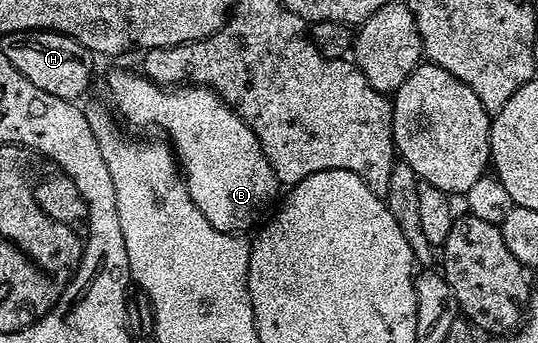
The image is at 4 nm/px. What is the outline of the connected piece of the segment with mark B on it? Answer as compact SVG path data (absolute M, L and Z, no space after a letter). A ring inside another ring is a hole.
M126 70L112 71L106 78L106 90L110 93L111 104L109 105L113 113L127 127L130 125L138 130L146 130L149 126L155 126L156 129L163 130L167 134L165 137L173 149L175 158L178 159L188 192L196 208L204 212L204 220L208 220L212 228L225 234L241 235L246 232L242 230L248 229L262 213L265 215L275 205L279 197L280 183L260 148L260 140L256 140L250 125L213 90L189 84L183 84L177 88L157 86L141 73L129 74Z

